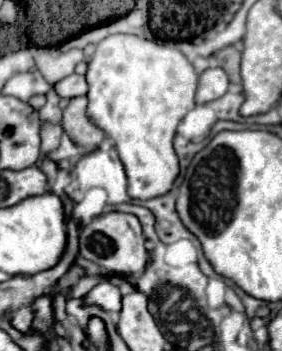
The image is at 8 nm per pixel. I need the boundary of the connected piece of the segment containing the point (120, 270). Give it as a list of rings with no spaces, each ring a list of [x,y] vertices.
[[[111,212],[95,218],[91,224],[81,228],[79,234],[79,254],[97,266],[105,268],[107,272],[117,274],[137,274],[143,272],[149,262],[149,252],[145,248],[145,236],[137,216]]]

